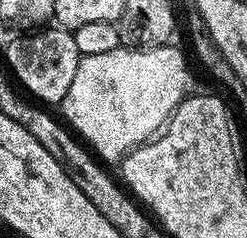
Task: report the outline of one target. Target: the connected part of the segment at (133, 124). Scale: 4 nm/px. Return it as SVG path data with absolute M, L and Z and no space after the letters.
M120 45L117 49L113 49L113 53L97 53L80 58L77 74L73 77L73 85L69 85L69 93L65 93L63 98L61 115L68 128L100 160L119 161L135 148L143 146L152 137L158 136L166 127L172 113L188 95L192 94L192 91L191 67L175 45L142 49Z

